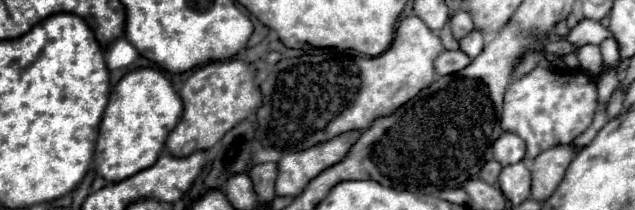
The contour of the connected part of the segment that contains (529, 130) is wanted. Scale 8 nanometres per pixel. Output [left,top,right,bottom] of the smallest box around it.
[502,66,598,160]

